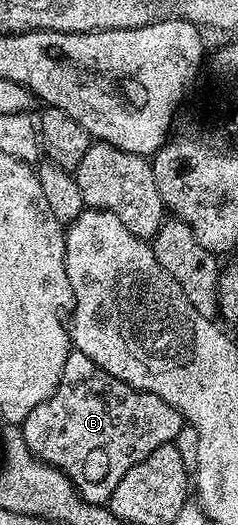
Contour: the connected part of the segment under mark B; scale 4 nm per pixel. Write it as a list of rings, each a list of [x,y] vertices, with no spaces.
[[[72,351],[56,391],[20,423],[20,435],[30,452],[55,465],[90,505],[106,505],[116,483],[136,463],[148,459],[161,445],[177,442],[184,418],[160,395],[133,389],[108,375],[88,355]]]

